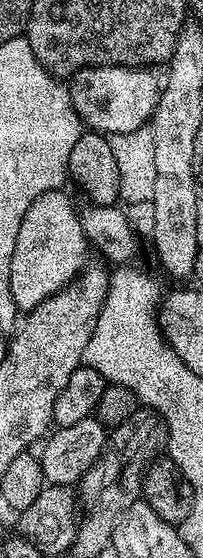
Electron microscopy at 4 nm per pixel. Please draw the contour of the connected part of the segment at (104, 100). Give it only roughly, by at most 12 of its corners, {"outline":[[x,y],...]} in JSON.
{"outline":[[87,66],[70,79],[89,131],[145,129],[161,75],[139,66]]}

